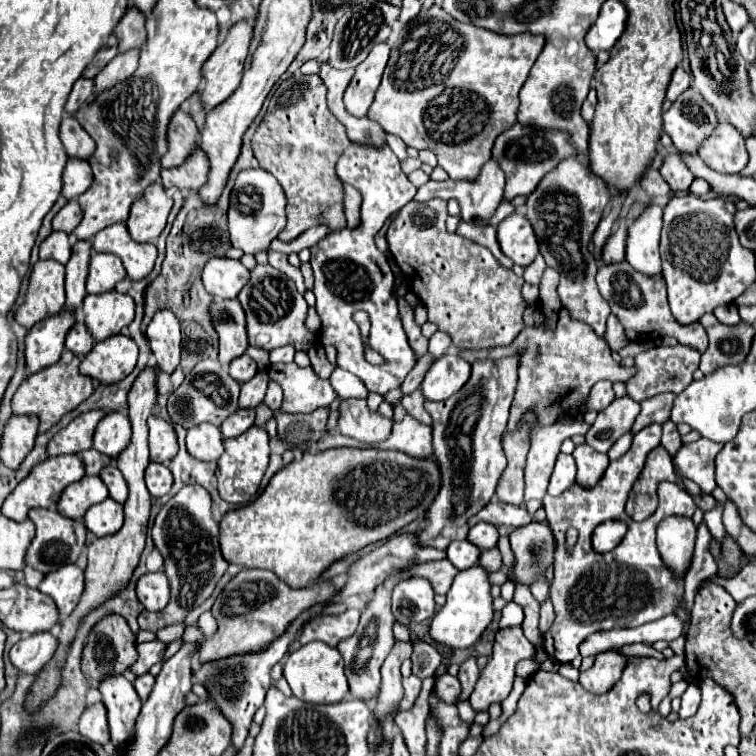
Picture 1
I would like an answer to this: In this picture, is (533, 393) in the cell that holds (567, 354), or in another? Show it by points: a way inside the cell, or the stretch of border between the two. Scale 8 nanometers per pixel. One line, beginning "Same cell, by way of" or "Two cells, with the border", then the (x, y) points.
Same cell, by way of (564, 361), (545, 371)

